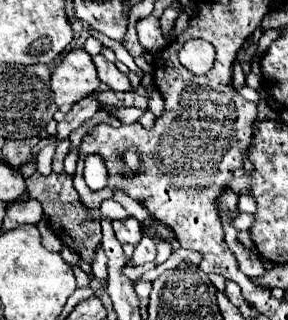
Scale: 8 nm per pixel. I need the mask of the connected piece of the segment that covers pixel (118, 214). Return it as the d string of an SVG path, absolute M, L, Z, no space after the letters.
M112 198L102 202L100 214L102 214L102 218L108 218L108 220L124 220L124 218L128 218L128 212Z

